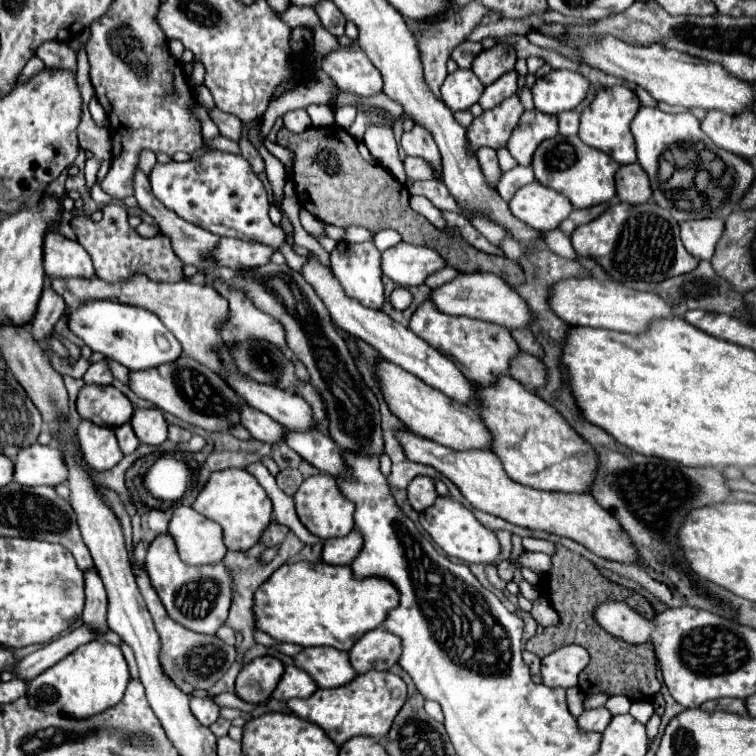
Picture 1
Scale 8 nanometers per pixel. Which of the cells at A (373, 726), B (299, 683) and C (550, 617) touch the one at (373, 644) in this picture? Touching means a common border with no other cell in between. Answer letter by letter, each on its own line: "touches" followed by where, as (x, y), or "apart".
A: touches (374, 669)
B: apart
C: apart

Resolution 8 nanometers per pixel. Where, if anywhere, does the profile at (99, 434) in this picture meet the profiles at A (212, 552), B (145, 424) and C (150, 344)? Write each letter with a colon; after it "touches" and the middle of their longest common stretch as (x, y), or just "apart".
A: apart
B: apart
C: apart

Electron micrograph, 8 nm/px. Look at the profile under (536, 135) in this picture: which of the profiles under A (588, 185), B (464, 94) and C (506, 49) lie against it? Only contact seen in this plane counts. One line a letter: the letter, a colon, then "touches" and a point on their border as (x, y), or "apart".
A: touches (538, 145)
B: apart
C: apart

